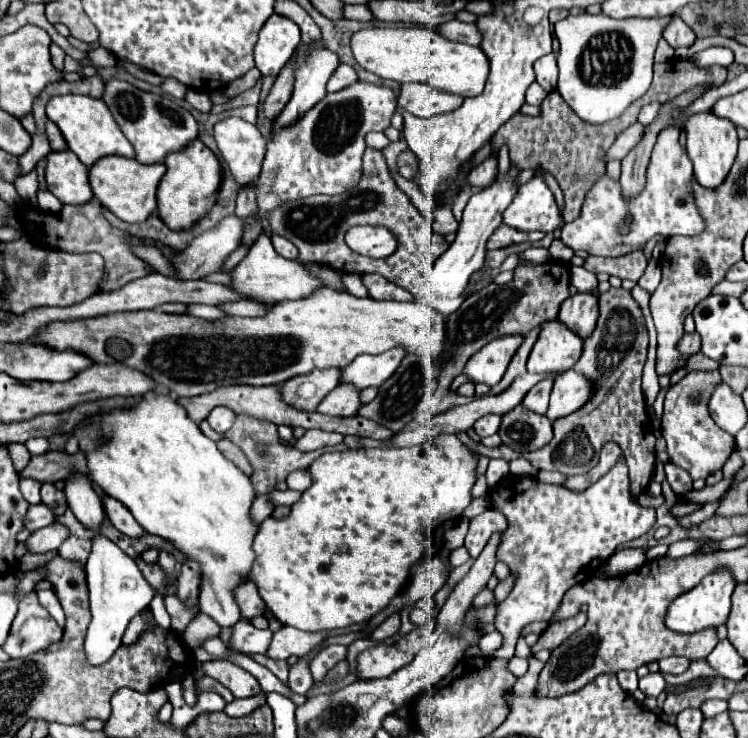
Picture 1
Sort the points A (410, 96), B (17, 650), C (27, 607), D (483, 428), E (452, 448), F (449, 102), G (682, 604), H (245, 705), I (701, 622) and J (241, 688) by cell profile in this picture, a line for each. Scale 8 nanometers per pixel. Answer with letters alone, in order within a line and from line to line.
A F
B C
D
E
G I
H
J

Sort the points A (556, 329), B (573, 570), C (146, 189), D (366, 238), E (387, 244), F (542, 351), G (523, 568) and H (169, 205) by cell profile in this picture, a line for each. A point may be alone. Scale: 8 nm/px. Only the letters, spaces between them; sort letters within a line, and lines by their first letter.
A F
B G
C
D E
H

